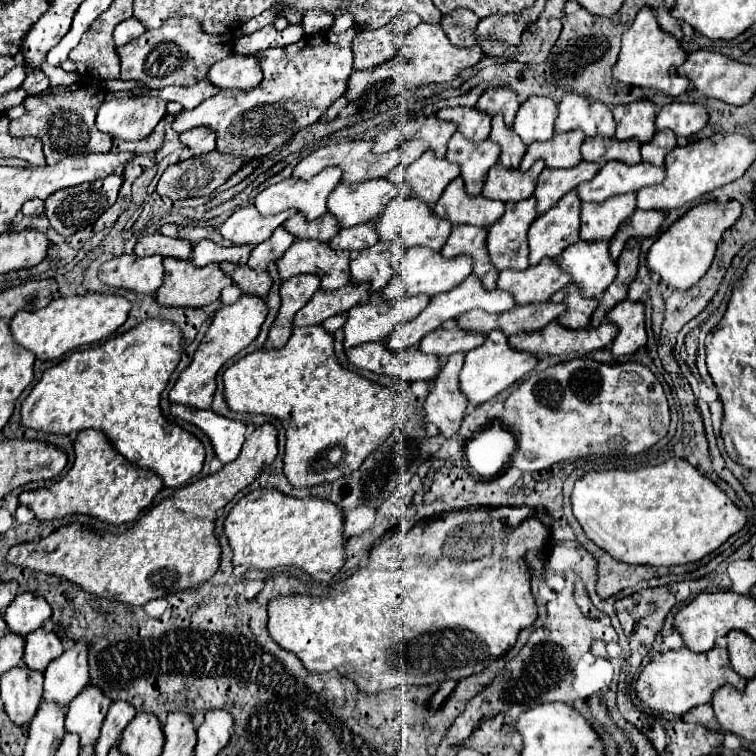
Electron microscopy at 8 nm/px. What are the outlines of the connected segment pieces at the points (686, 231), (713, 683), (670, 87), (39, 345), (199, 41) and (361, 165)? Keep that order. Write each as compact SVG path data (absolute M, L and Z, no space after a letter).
M700 203L692 207L684 217L680 217L672 227L668 227L650 247L646 255L646 267L650 273L656 273L660 281L676 291L688 291L696 285L708 271L716 247L726 229L730 229L740 217L740 203Z
M682 647L680 651L668 651L664 655L658 655L656 659L652 659L642 669L634 689L636 689L638 699L654 713L684 715L690 709L708 703L712 699L712 693L726 683L730 683L738 691L744 691L744 687L746 687L746 679L732 671L726 649L714 647L706 653L692 653L686 647Z
M644 7L636 15L630 29L624 31L624 35L622 35L622 51L620 51L618 63L612 69L612 77L614 77L614 81L618 81L626 87L646 87L646 89L652 87L652 89L662 91L668 97L678 97L688 87L688 81L684 77L676 75L676 69L678 69L678 65L684 63L684 59L686 59L686 53L680 47L680 43L672 35L662 33L652 11L648 7Z
M92 293L66 299L54 299L48 307L38 311L20 311L10 321L10 331L16 343L36 355L38 361L54 361L82 345L108 339L128 317L130 303L120 295Z
M188 15L170 17L164 21L162 27L146 31L132 43L126 43L118 49L122 61L122 75L120 79L136 79L150 87L166 87L166 85L194 85L204 79L208 67L212 63L226 59L234 53L234 39L232 35L212 35L202 29L202 25Z
M412 139L408 143L404 143L404 147L396 147L396 151L388 151L384 155L374 155L372 153L372 141L348 141L348 143L338 143L338 145L330 145L330 147L322 147L314 153L310 153L306 159L302 159L296 167L292 177L308 181L312 179L316 173L320 173L326 167L340 167L342 169L342 183L354 185L354 183L362 183L368 179L380 179L386 177L394 167L398 167L400 163L412 163L416 161L422 153L426 151L424 143L420 143L420 139Z

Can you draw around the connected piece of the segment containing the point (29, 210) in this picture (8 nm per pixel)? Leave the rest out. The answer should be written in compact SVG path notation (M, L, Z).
M30 199L28 203L24 203L22 213L24 213L26 217L30 217L30 215L42 215L42 213L44 213L44 201L40 201L40 199Z

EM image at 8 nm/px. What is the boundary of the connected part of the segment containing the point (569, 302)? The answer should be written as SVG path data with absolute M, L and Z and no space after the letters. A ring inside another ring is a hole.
M568 287L568 295L562 301L566 305L566 311L558 319L562 327L582 329L590 323L592 311L596 309L596 299L584 299L576 289Z

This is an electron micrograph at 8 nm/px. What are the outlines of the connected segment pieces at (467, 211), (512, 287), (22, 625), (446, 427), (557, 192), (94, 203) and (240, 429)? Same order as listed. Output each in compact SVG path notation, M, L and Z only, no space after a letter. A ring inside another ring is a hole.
M456 177L444 189L444 195L438 199L434 207L434 215L438 219L450 221L454 227L476 225L488 229L492 223L500 219L502 213L504 213L504 203L484 199L482 195L468 199L468 195L464 195L464 181L460 177Z
M544 259L540 267L528 267L526 271L500 271L496 287L512 293L516 305L532 305L548 301L558 289L568 283L554 259Z
M22 593L12 601L12 607L4 613L8 631L26 637L28 633L40 629L46 619L50 619L50 607L44 599L32 593Z
M456 353L448 357L446 365L432 381L434 387L430 389L422 405L426 423L432 423L438 429L438 433L444 435L446 439L460 429L462 413L468 405L464 395L460 395L460 389L458 389L458 373L460 373L462 361L464 361L464 353Z
M584 161L572 169L556 169L556 171L544 169L538 177L538 187L534 191L536 213L538 215L546 213L580 183L594 179L596 173L598 173L598 167L594 163L584 163Z
M108 175L108 179L98 179L96 183L84 183L64 191L56 191L46 199L46 217L60 235L70 237L76 231L92 225L106 209L110 209L116 203L120 185L122 185L120 175Z
M172 405L170 407L170 417L174 419L182 419L186 423L196 425L198 429L202 429L206 433L206 437L210 439L216 459L226 465L230 461L234 461L242 449L244 443L244 433L246 433L246 425L240 421L232 421L226 417L220 417L216 413L212 413L210 409L192 409L192 407L184 407L184 405Z

